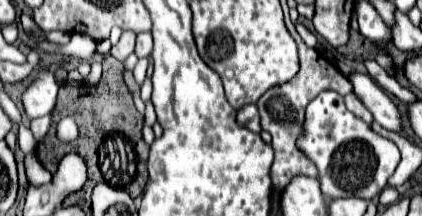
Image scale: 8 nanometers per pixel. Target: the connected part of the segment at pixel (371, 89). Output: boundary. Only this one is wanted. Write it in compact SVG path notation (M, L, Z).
M353 73L349 75L349 79L353 83L353 91L361 97L361 101L373 113L375 121L393 133L401 133L403 119L401 119L399 107L389 99L389 95L381 87L377 87L377 83L369 75Z

